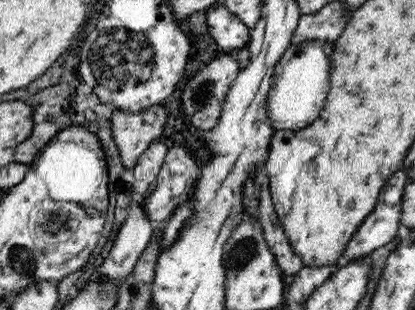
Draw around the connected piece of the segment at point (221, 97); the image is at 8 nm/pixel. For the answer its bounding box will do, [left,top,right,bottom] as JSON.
[181,51,240,134]

